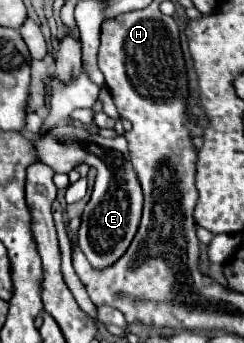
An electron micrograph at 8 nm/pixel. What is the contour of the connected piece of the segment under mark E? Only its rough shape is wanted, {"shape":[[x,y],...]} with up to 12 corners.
{"shape":[[57,125],[31,141],[37,161],[97,169],[105,197],[85,209],[81,251],[117,263],[137,233],[143,191],[125,137]]}

